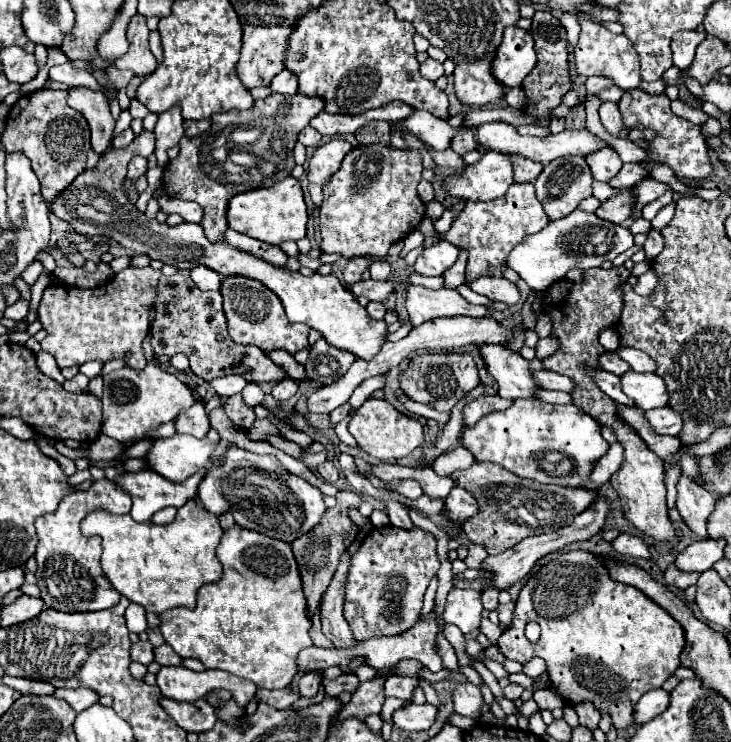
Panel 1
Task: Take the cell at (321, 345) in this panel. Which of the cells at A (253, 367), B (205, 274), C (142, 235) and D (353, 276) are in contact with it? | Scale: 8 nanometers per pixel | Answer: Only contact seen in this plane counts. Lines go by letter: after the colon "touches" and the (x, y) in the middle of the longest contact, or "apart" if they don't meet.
A: apart
B: apart
C: touches (339, 347)
D: apart

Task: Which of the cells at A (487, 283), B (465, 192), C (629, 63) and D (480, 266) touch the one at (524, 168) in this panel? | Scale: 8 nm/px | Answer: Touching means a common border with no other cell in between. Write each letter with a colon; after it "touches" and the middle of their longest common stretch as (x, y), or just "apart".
A: apart
B: touches (512, 168)
C: apart
D: touches (523, 181)

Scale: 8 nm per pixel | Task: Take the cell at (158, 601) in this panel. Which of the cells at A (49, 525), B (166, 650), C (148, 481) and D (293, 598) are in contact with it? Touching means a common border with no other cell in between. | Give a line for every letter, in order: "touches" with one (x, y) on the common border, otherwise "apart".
A: touches (101, 544)
B: apart
C: touches (137, 521)
D: touches (204, 583)

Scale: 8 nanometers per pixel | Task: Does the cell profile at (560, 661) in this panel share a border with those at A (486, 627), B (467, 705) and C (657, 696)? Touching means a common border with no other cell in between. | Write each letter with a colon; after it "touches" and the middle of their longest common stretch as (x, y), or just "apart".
A: touches (499, 636)
B: apart
C: touches (639, 700)

